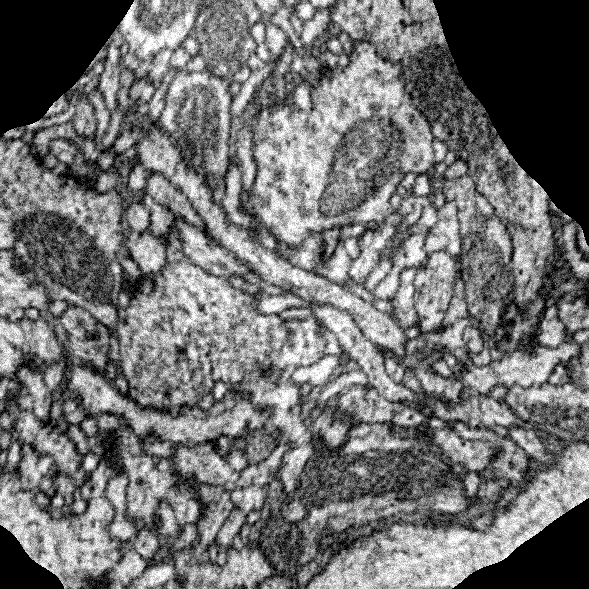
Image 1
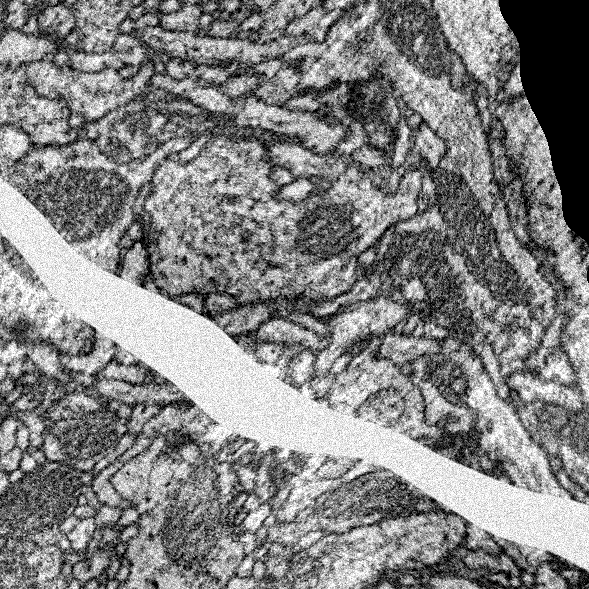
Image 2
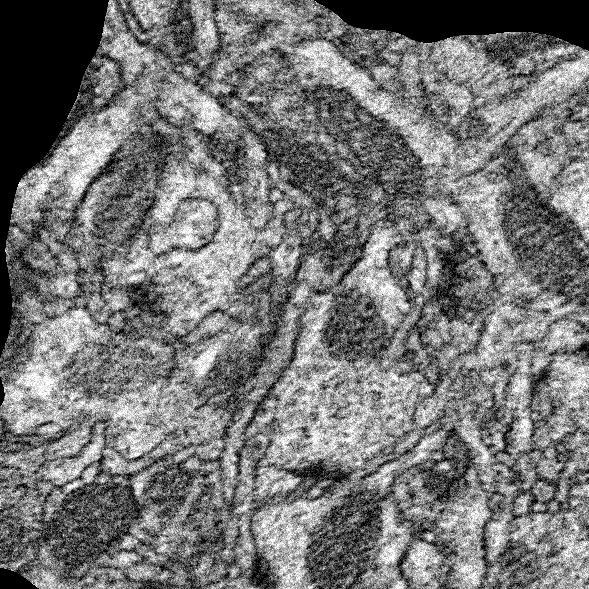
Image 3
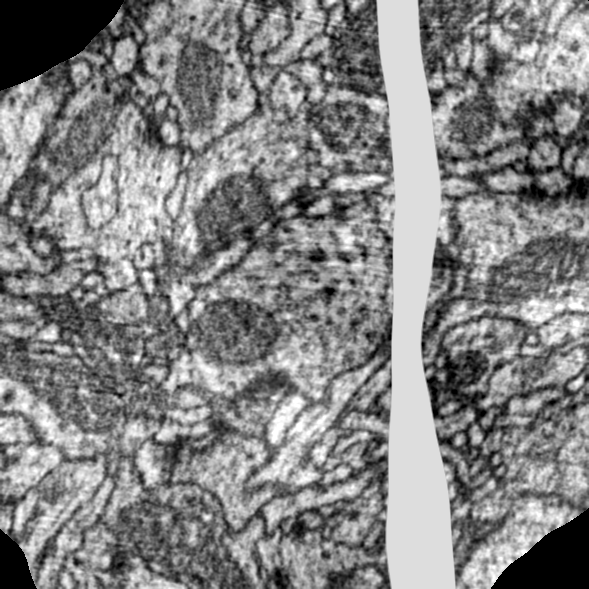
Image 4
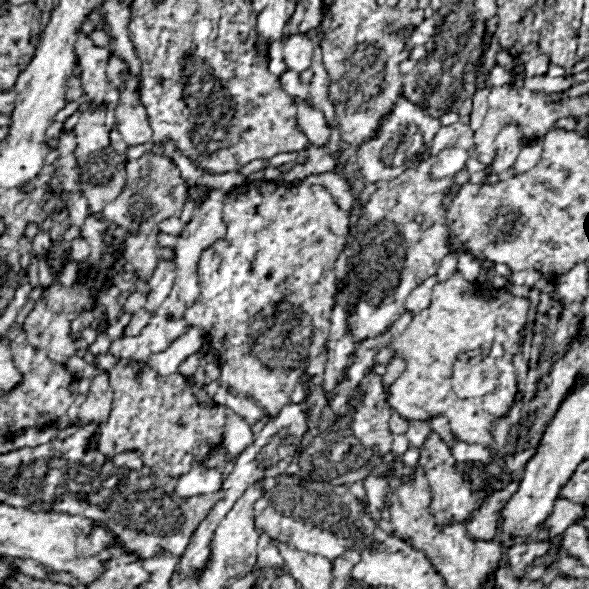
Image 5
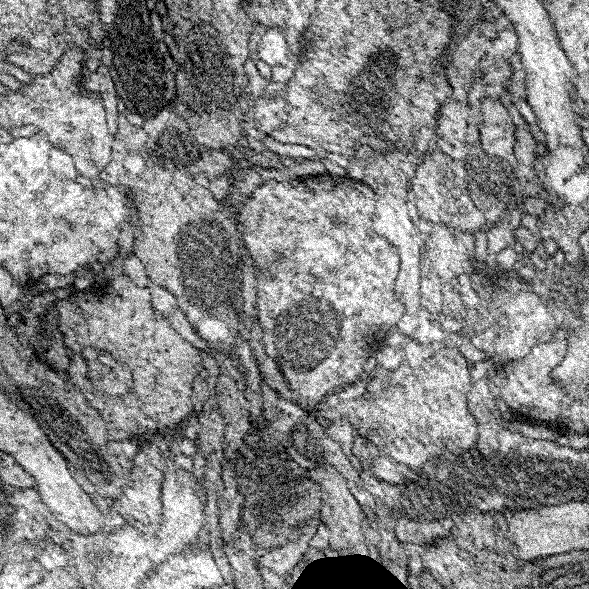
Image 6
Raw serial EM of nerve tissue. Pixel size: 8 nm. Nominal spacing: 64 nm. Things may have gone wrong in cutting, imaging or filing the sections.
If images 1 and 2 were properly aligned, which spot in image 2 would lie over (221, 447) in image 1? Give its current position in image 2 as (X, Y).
(332, 153)

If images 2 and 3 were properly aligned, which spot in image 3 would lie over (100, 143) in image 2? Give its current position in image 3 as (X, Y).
(411, 512)

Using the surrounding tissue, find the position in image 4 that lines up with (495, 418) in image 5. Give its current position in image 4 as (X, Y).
(60, 208)

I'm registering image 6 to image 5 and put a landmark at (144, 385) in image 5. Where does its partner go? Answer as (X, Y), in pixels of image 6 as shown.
(434, 377)

